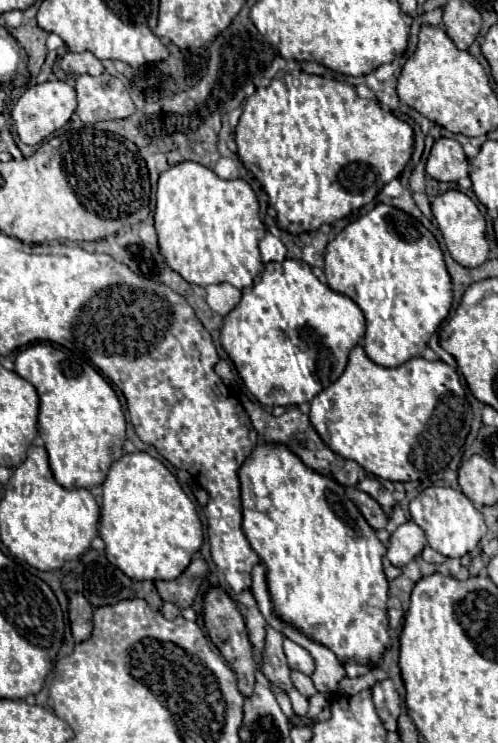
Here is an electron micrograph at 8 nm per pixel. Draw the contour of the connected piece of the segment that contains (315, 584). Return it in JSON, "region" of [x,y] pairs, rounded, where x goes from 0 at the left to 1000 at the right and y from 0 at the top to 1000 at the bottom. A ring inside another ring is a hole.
{"region":[[[560,598],[516,600],[480,638],[488,716],[532,759],[548,826],[572,840],[604,848],[620,861],[673,878],[681,891],[765,896],[769,878],[781,869],[781,783],[765,762],[773,735],[709,676],[697,673],[693,657],[669,643],[620,633],[596,614]]]}

